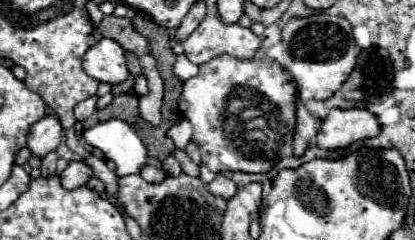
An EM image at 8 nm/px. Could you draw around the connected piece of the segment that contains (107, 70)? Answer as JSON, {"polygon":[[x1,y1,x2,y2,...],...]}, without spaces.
{"polygon":[[101,39,85,53,83,69,101,83,123,83,129,77,127,51,115,39]]}

